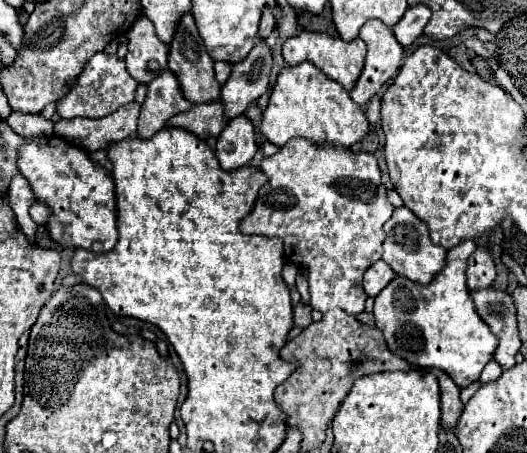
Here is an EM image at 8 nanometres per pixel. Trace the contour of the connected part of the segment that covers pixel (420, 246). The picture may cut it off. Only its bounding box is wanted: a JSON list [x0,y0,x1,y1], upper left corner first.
[383,206,447,284]

